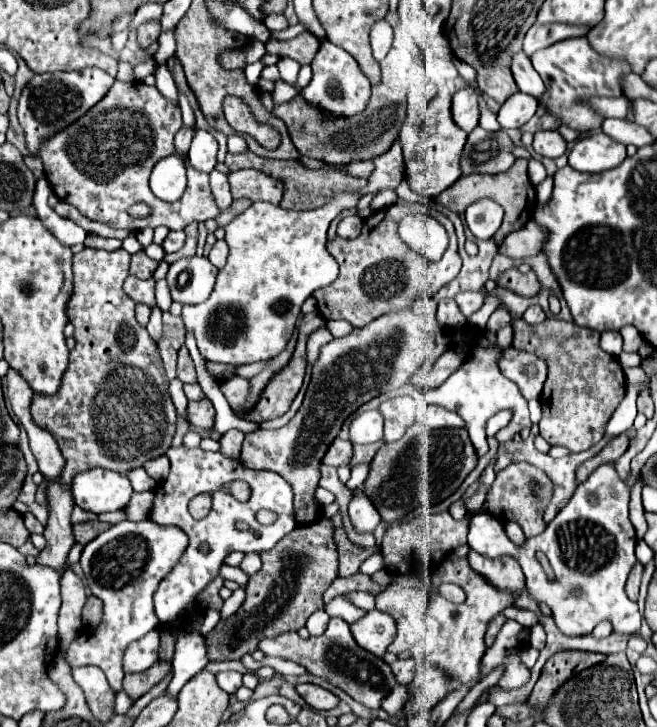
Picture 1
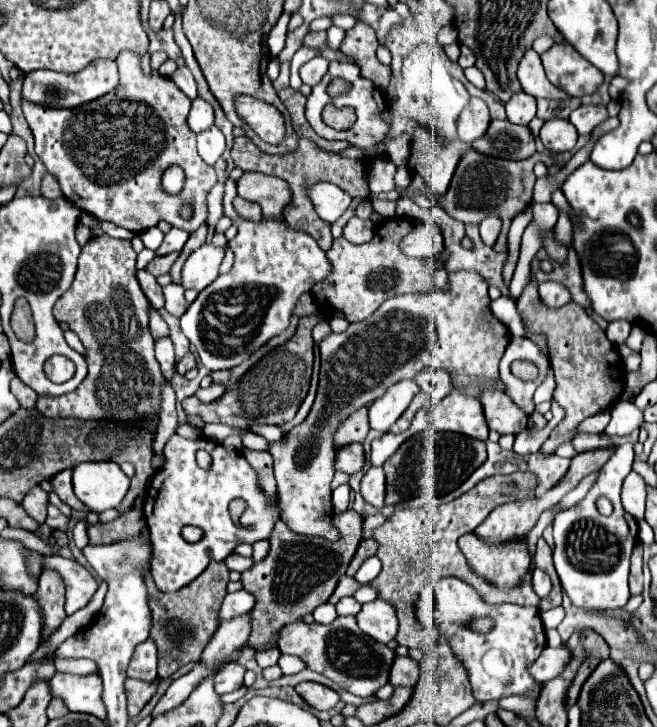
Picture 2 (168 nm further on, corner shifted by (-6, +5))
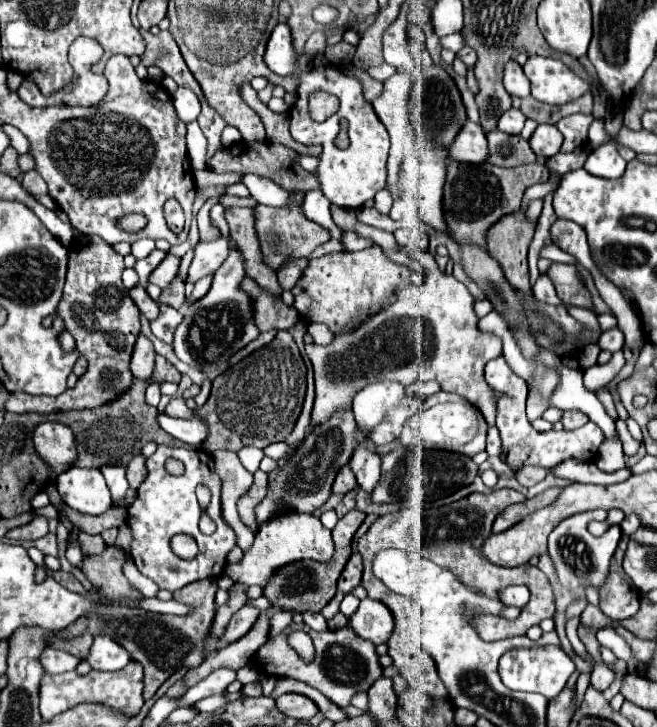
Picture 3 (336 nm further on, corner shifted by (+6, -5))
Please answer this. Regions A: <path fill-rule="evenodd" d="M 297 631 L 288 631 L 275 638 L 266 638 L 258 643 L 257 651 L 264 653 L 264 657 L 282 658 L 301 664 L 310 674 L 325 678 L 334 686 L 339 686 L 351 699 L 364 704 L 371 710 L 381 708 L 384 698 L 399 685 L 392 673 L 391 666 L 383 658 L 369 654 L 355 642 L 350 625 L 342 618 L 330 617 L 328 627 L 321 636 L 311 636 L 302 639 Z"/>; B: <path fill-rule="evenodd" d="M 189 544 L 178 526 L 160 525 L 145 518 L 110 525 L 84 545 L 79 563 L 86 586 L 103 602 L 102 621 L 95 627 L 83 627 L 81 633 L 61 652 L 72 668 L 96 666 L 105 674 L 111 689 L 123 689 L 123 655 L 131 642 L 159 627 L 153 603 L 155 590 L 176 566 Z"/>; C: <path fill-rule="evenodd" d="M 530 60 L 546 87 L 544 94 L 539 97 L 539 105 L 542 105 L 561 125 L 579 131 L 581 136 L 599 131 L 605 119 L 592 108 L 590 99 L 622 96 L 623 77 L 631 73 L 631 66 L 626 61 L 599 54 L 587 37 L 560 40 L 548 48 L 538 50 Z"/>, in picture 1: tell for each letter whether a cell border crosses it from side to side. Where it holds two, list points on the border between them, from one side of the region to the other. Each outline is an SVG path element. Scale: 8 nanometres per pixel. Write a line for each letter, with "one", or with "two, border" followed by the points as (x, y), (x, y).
A: one
B: one
C: one

